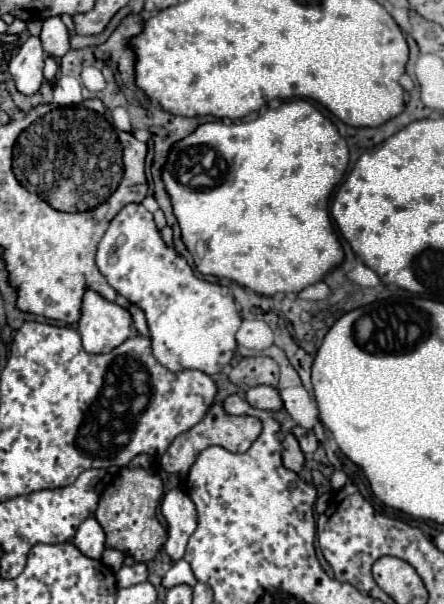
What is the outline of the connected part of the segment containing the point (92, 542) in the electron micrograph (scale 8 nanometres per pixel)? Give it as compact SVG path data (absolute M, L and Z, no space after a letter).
M87 518L73 536L73 544L89 558L101 560L101 554L105 550L105 532L99 526L95 518Z

